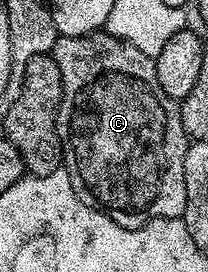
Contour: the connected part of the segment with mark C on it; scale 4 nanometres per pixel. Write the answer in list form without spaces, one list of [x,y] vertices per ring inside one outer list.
[[[105,33],[81,35],[80,37],[61,36],[54,43],[52,52],[56,65],[60,69],[62,82],[62,100],[58,106],[58,139],[62,142],[62,162],[64,169],[70,174],[72,189],[76,189],[76,197],[84,201],[84,205],[95,207],[109,219],[116,221],[121,227],[143,227],[154,219],[176,219],[186,213],[186,182],[184,181],[184,157],[188,146],[188,136],[182,124],[182,113],[179,104],[160,89],[160,81],[156,81],[156,69],[151,56],[140,53],[136,45],[128,45]]]

